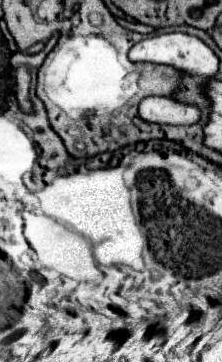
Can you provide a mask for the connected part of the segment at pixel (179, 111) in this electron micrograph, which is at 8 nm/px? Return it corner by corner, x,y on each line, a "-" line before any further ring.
144,98
138,114
146,122
162,124
194,124
200,120
200,110
188,104
180,104
172,98

